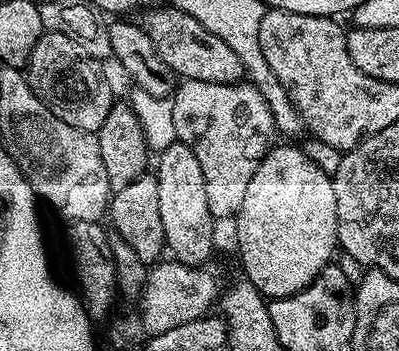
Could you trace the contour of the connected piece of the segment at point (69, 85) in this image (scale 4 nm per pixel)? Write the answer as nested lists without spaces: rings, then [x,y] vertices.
[[[43,31],[40,42],[36,42],[28,58],[24,75],[36,98],[40,98],[40,102],[44,102],[44,106],[60,118],[60,122],[68,122],[68,126],[97,134],[100,126],[104,126],[104,118],[108,118],[108,110],[112,110],[116,102],[102,68],[99,61],[85,56],[72,38]]]

